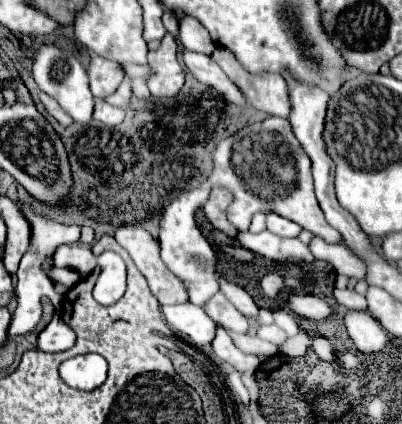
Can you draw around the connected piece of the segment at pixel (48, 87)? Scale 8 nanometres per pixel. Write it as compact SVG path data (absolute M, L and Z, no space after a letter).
M41 44L35 58L33 58L33 78L37 86L51 94L61 108L75 120L75 122L89 122L93 114L93 94L89 90L89 76L81 62L73 56L71 50L59 48L55 44Z

